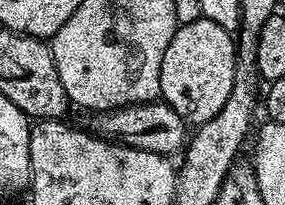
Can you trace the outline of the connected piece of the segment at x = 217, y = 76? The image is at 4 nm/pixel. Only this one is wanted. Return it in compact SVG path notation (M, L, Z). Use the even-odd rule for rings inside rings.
M201 19L179 24L172 42L168 42L168 50L164 50L164 62L160 62L161 99L191 125L216 118L220 106L232 94L235 49L235 37L224 26L216 26L216 22Z

